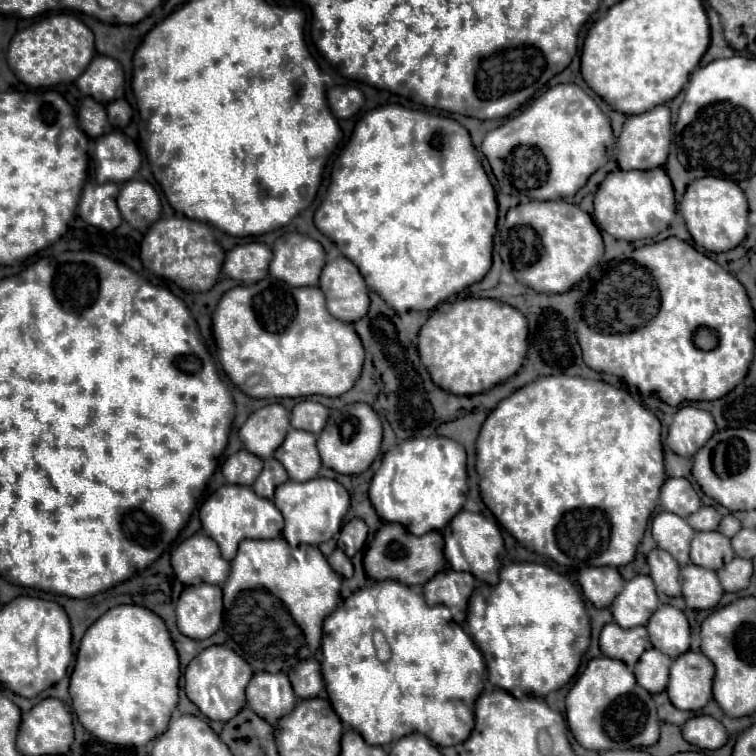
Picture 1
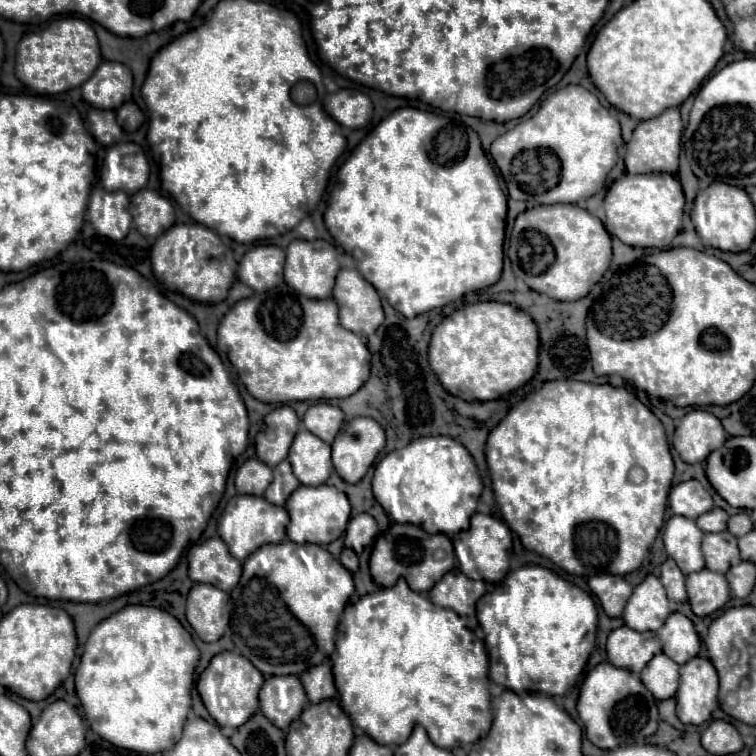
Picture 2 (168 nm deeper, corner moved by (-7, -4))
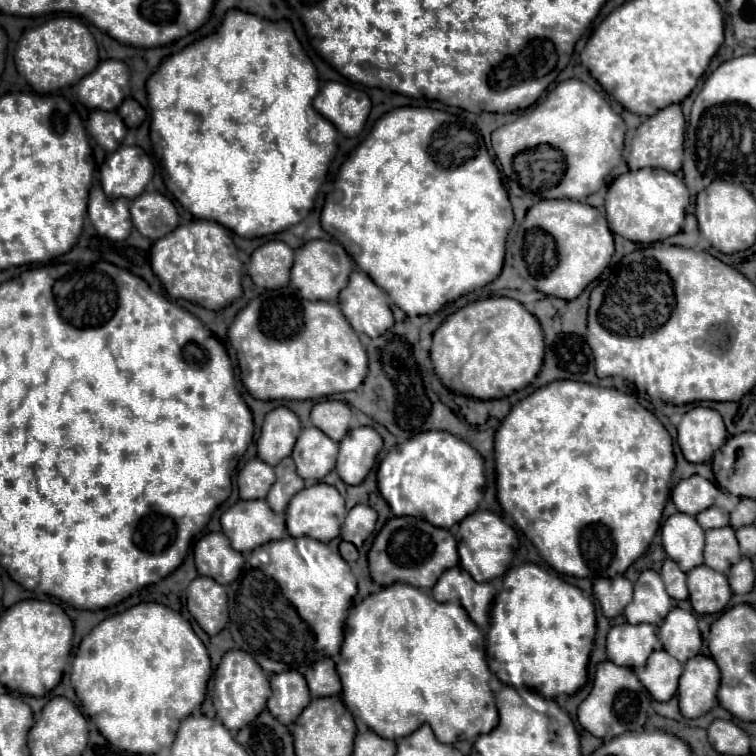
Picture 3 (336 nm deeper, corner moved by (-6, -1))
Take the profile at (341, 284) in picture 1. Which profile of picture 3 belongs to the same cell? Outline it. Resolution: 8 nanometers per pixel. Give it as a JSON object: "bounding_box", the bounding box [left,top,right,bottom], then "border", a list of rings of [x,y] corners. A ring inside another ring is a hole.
{"bounding_box":[338,270,394,338],"border":[[[360,270],[350,274],[348,286],[340,292],[338,304],[358,334],[376,338],[394,324],[392,310],[388,306],[388,294]]]}

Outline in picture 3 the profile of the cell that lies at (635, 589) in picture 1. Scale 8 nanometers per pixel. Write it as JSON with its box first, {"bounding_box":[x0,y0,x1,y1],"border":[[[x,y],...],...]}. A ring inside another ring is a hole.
{"bounding_box":[624,570,672,626],"border":[[[644,570],[634,584],[634,598],[624,608],[624,616],[626,620],[630,620],[630,624],[646,622],[652,626],[660,626],[670,608],[672,600],[666,594],[660,574],[654,570]]]}

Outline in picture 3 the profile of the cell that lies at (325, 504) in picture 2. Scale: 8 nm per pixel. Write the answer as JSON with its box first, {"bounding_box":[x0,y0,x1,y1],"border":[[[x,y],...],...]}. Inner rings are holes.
{"bounding_box":[286,482,346,542],"border":[[[318,482],[314,486],[302,488],[290,500],[288,510],[286,510],[286,528],[292,538],[310,536],[320,542],[330,542],[340,534],[340,526],[342,526],[344,518],[346,518],[346,508],[344,508],[344,498],[340,496],[340,492],[330,484]]]}

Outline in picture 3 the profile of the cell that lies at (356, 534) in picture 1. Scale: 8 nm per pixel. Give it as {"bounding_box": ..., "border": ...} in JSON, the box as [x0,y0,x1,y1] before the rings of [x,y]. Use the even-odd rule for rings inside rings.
{"bounding_box":[340,504,376,548],"border":[[[356,504],[346,516],[340,536],[342,540],[352,542],[354,546],[360,548],[374,534],[374,528],[376,528],[376,512],[366,504]]]}

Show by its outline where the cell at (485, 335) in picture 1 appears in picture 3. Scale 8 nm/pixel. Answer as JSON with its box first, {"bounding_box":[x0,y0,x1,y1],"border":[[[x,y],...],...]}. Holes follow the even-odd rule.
{"bounding_box":[430,298,544,400],"border":[[[486,298],[460,308],[452,316],[448,316],[442,322],[442,326],[438,326],[430,348],[434,371],[442,380],[442,384],[456,394],[478,400],[504,398],[516,390],[526,388],[540,372],[542,356],[544,356],[544,334],[538,320],[520,302],[512,298]]]}

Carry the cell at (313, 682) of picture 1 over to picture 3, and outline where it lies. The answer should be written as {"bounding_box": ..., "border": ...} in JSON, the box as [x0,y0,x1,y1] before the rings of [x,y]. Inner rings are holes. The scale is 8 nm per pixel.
{"bounding_box":[304,658,342,696],"border":[[[324,658],[322,662],[316,662],[306,670],[304,676],[312,696],[334,696],[342,690],[332,658]]]}

